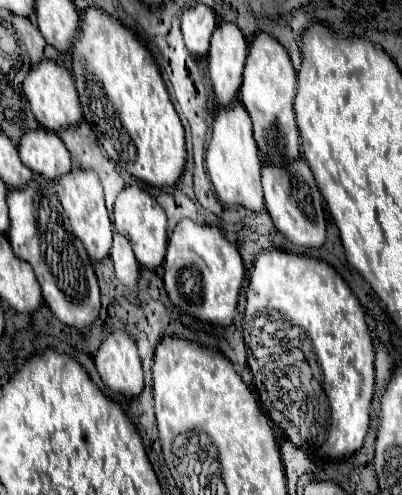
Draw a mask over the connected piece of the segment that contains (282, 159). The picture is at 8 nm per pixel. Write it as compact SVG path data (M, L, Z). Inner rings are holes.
M259 33L249 47L239 99L253 119L253 131L259 151L273 165L289 165L289 161L301 155L299 129L293 111L295 77L297 73L291 65L285 47L269 33Z

